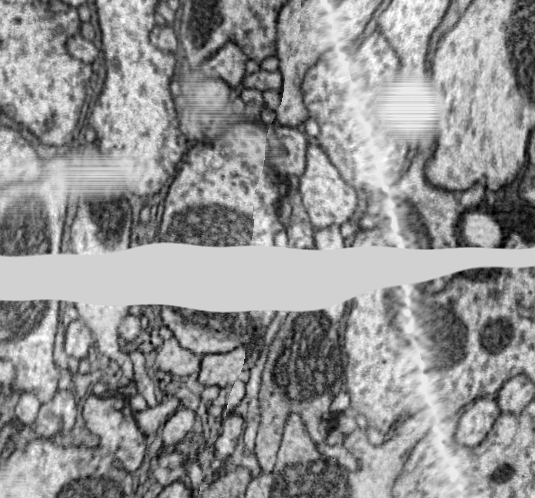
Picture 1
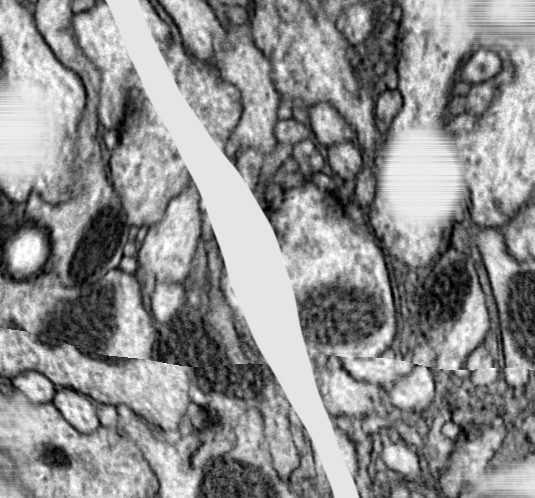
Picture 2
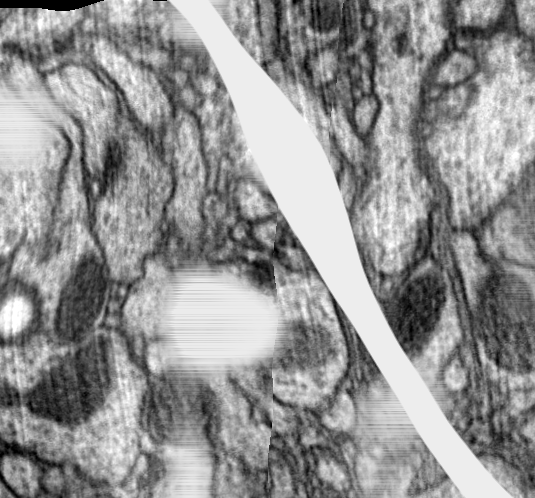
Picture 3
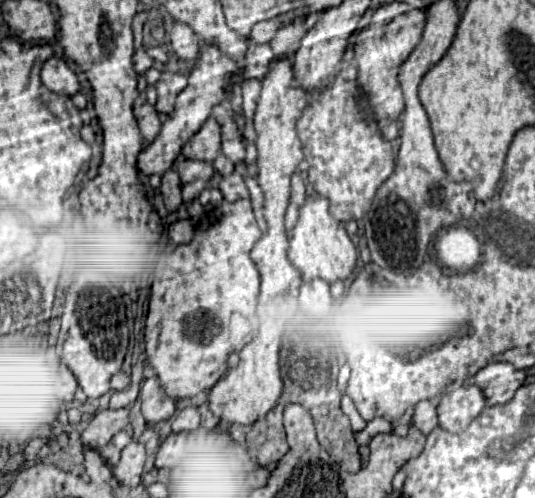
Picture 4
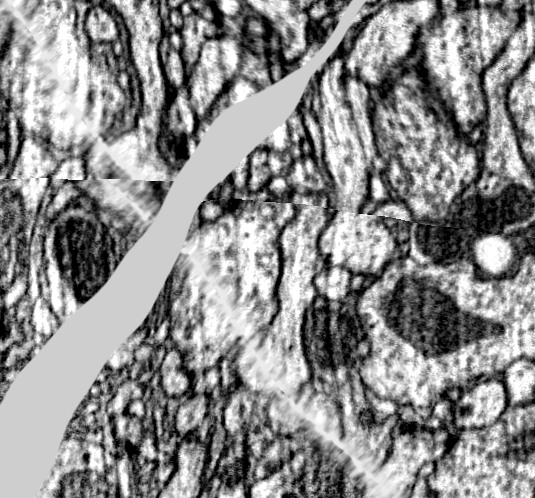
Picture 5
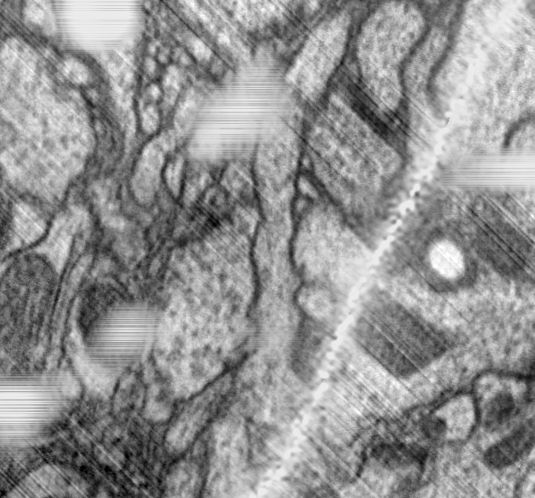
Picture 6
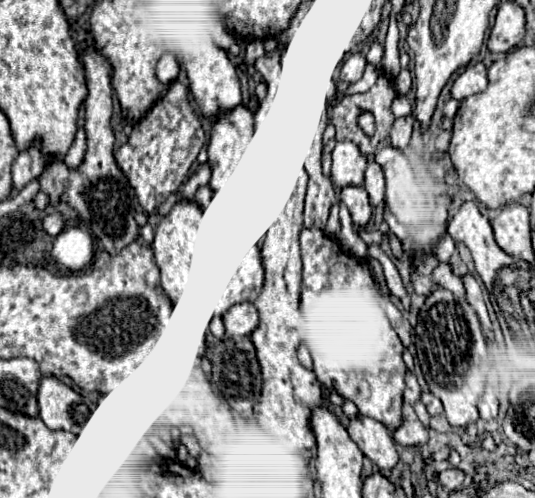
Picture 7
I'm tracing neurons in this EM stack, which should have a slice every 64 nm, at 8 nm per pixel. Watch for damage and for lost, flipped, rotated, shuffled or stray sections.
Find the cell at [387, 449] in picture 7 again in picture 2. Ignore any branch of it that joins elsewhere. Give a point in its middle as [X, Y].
[397, 455]

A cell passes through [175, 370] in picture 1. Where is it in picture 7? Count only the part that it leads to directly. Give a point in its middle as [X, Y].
[412, 433]

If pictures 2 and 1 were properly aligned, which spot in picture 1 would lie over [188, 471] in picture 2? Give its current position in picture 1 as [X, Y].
[361, 477]

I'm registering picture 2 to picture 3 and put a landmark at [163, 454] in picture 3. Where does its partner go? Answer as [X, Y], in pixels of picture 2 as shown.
[211, 405]

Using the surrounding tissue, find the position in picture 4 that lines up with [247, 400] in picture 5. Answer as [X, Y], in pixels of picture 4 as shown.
[234, 431]

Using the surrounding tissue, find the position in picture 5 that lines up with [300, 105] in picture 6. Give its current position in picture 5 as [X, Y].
[361, 95]

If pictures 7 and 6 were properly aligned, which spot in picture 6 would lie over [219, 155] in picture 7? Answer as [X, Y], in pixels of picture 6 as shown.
[289, 166]

